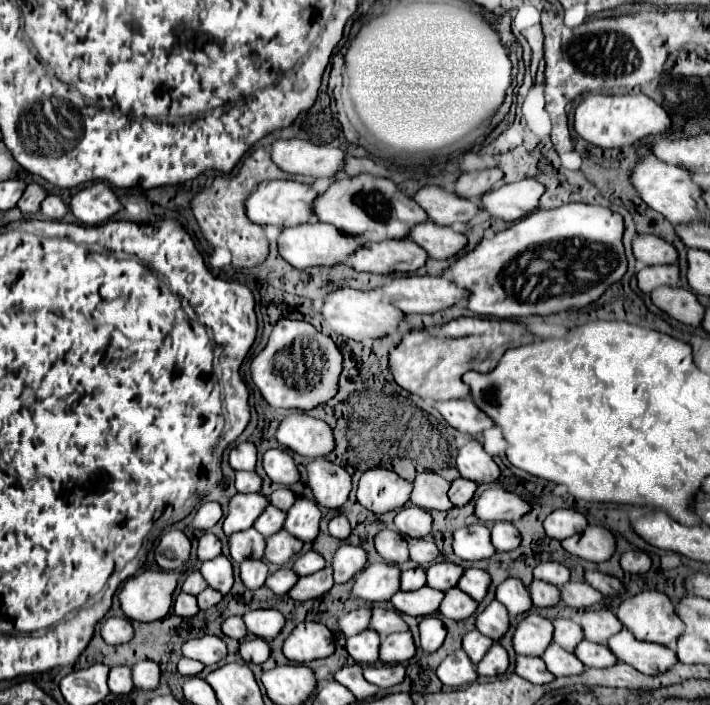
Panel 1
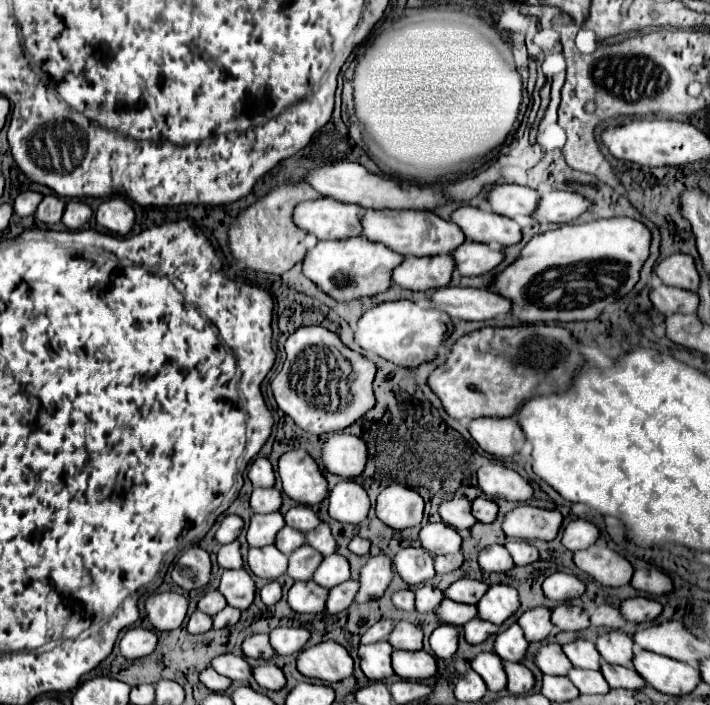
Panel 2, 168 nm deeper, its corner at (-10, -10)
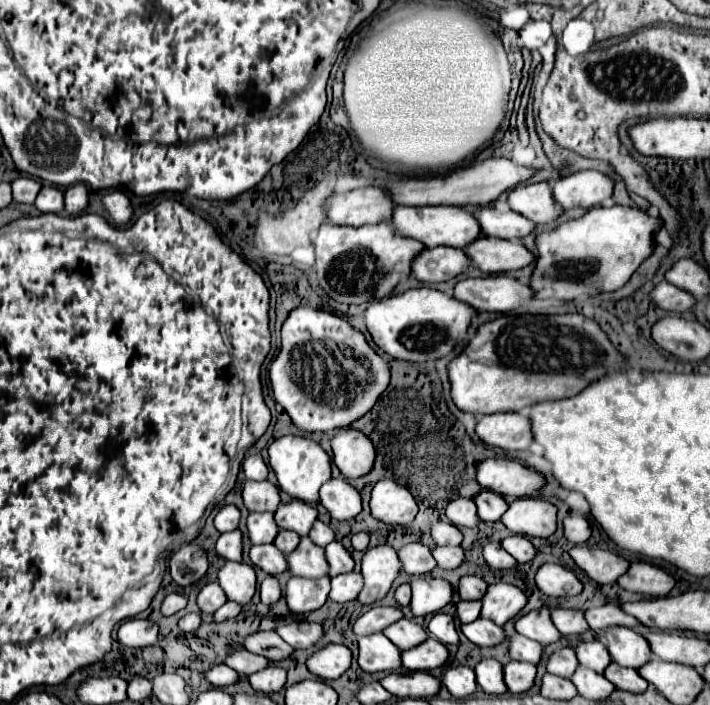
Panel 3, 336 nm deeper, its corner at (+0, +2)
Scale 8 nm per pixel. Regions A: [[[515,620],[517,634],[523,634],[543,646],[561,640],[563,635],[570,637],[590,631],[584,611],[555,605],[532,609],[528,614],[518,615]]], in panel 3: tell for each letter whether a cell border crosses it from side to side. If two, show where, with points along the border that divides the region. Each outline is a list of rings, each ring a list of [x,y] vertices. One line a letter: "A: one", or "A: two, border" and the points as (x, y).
A: two, border (550, 608), (549, 616), (552, 623), (563, 634)

